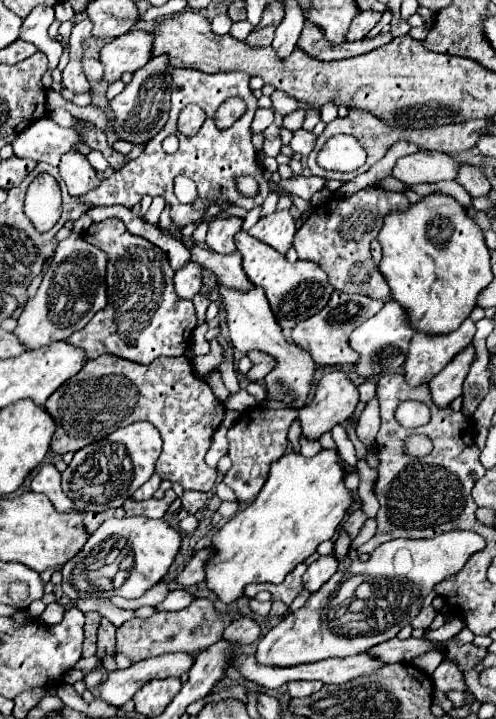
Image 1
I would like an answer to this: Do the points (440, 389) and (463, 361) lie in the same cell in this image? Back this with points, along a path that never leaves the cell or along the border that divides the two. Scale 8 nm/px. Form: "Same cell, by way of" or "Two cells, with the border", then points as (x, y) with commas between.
Same cell, by way of (448, 374)

